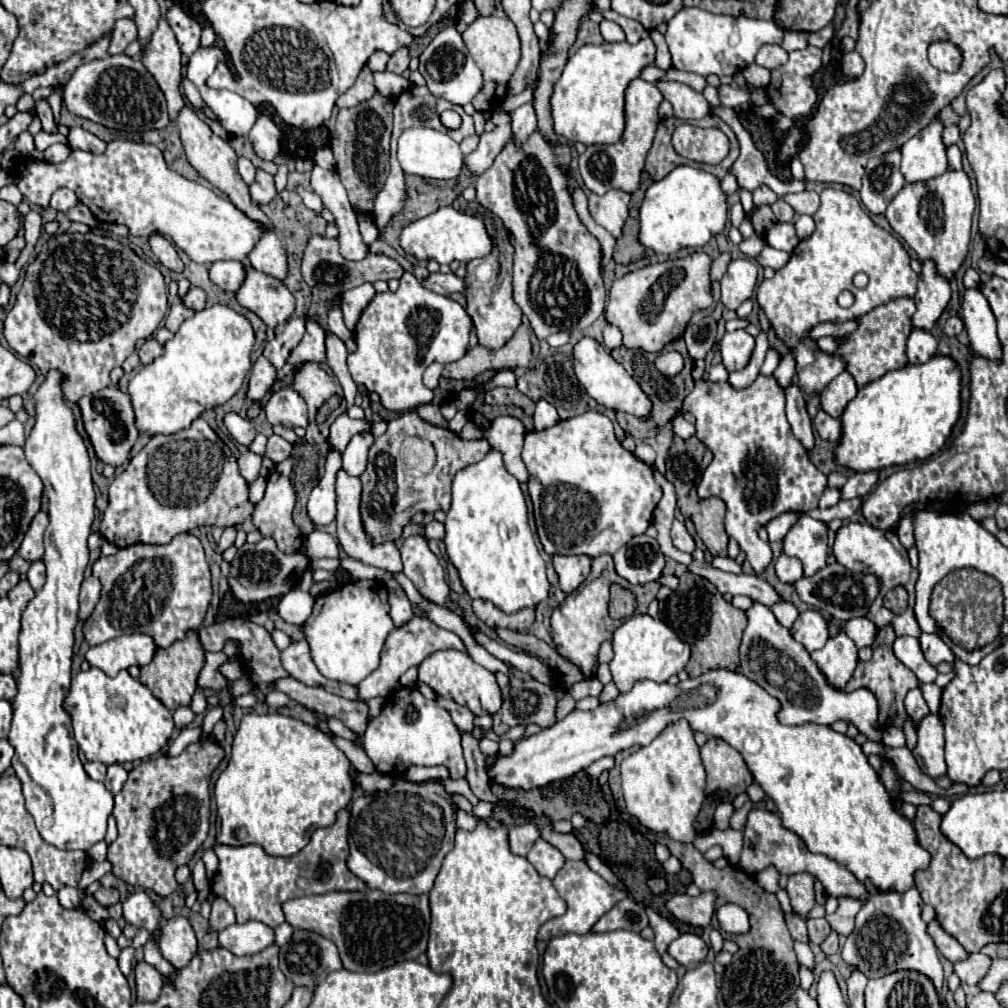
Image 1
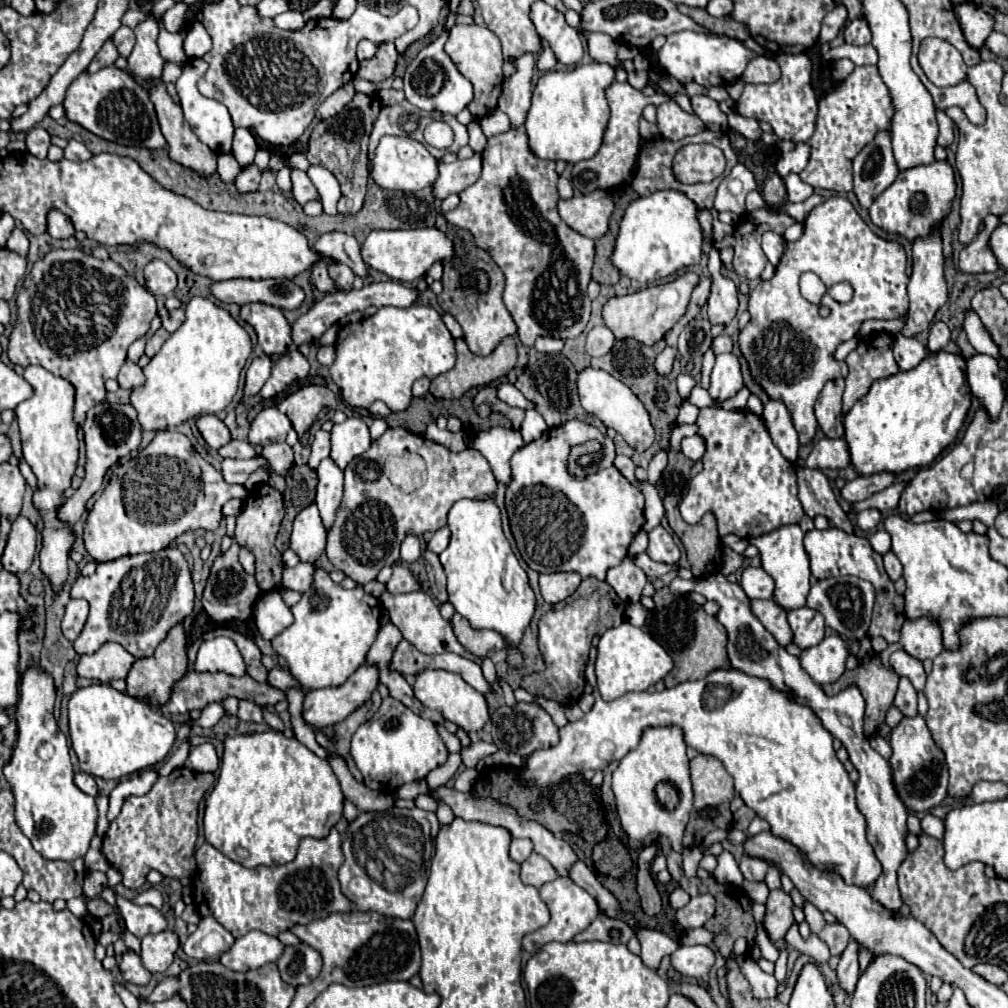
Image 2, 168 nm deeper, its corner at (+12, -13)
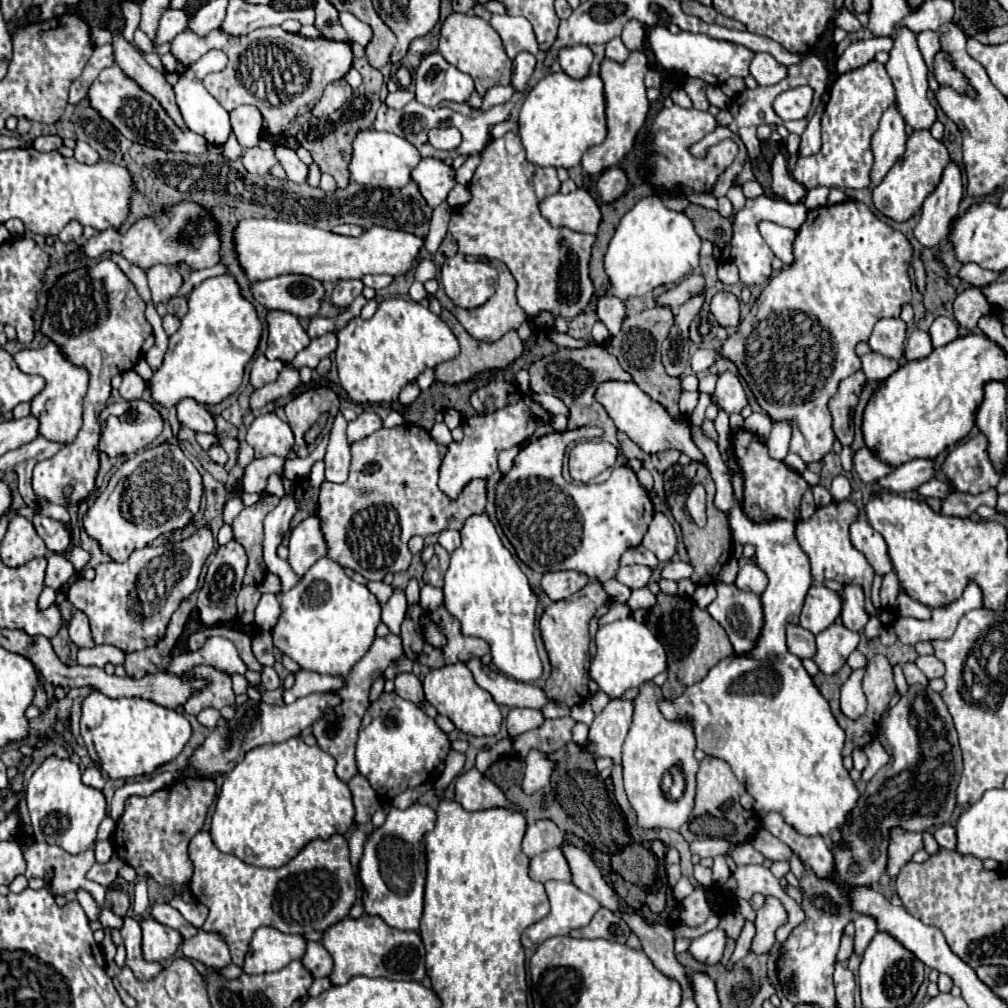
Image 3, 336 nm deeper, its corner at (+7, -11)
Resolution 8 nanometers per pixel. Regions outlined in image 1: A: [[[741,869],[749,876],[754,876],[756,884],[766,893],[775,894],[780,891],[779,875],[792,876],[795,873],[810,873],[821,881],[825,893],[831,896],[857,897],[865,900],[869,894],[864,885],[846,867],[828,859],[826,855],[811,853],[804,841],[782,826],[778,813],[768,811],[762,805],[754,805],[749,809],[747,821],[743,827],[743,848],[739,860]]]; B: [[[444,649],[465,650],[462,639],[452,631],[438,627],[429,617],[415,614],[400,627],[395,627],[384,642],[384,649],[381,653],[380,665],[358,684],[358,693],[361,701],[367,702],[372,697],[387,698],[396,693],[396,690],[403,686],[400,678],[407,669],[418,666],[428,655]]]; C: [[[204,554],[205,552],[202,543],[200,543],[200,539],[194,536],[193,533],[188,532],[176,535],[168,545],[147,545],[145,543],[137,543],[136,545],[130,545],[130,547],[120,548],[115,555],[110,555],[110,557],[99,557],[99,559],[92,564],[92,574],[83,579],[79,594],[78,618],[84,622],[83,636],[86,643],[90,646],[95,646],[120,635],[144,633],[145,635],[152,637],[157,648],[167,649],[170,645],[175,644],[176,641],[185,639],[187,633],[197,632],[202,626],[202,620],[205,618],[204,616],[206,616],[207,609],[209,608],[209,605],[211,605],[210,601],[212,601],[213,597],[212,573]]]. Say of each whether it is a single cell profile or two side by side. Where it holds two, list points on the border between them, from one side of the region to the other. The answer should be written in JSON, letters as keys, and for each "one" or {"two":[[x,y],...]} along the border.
{"A":{"two":[[779,874],[773,867],[768,867],[753,875]]},"B":"one","C":{"two":[[91,575],[99,581],[100,592],[93,610],[85,621]]}}

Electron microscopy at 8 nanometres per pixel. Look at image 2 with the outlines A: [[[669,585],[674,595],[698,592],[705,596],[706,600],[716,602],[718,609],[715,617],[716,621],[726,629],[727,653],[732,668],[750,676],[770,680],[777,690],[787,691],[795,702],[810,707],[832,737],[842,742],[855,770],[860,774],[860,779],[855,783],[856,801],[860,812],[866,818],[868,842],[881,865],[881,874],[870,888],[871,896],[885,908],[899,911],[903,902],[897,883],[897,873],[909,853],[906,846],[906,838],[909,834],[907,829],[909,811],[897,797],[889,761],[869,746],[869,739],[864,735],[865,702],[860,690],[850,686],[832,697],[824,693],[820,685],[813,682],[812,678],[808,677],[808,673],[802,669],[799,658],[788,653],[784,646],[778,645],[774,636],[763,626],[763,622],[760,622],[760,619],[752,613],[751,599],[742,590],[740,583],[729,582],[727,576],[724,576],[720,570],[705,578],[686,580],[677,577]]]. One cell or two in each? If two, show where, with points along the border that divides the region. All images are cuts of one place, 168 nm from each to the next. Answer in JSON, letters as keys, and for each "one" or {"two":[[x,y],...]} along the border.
{"A":"one"}

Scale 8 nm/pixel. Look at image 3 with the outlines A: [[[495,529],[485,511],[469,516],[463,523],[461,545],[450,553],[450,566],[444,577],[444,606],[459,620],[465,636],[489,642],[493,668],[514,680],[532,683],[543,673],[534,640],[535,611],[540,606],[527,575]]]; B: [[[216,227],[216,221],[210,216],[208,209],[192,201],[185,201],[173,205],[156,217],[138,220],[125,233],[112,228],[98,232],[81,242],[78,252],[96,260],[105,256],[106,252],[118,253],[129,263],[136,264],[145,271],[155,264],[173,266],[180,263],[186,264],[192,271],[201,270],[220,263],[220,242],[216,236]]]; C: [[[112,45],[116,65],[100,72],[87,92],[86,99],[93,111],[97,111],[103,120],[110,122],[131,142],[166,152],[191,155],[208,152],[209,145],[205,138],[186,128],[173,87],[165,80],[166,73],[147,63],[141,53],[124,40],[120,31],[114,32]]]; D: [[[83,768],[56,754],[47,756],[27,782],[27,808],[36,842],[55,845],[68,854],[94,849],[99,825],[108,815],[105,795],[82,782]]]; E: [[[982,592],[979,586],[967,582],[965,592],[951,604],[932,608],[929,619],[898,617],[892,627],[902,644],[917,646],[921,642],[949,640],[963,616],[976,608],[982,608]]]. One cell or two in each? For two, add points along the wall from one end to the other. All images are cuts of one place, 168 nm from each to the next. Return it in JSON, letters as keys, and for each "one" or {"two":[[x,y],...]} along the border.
{"A":"one","B":"one","C":{"two":[[116,64],[163,108],[179,128],[187,130]]},"D":"one","E":"one"}

